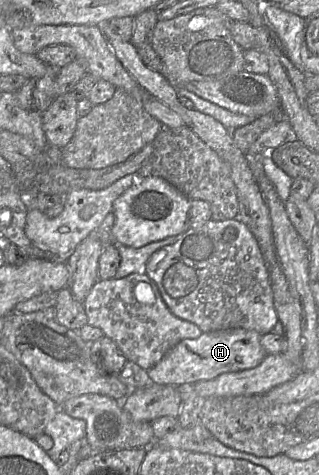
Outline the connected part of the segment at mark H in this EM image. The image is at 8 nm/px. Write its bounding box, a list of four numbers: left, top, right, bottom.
[150,329,265,386]

